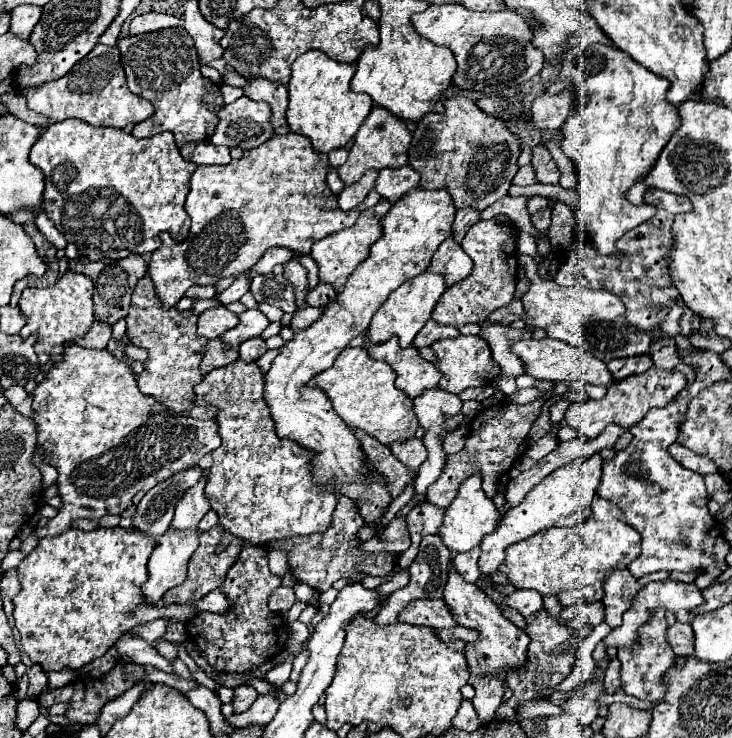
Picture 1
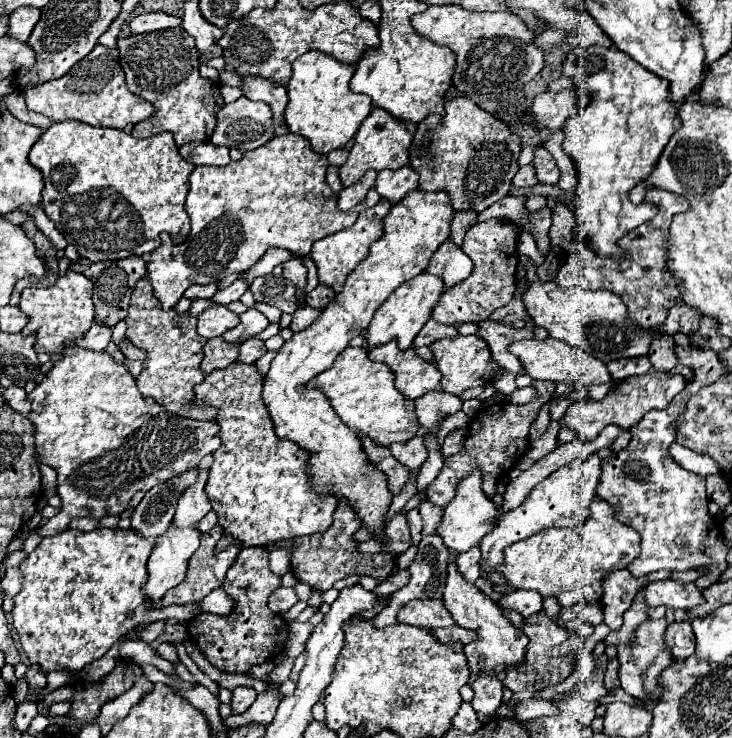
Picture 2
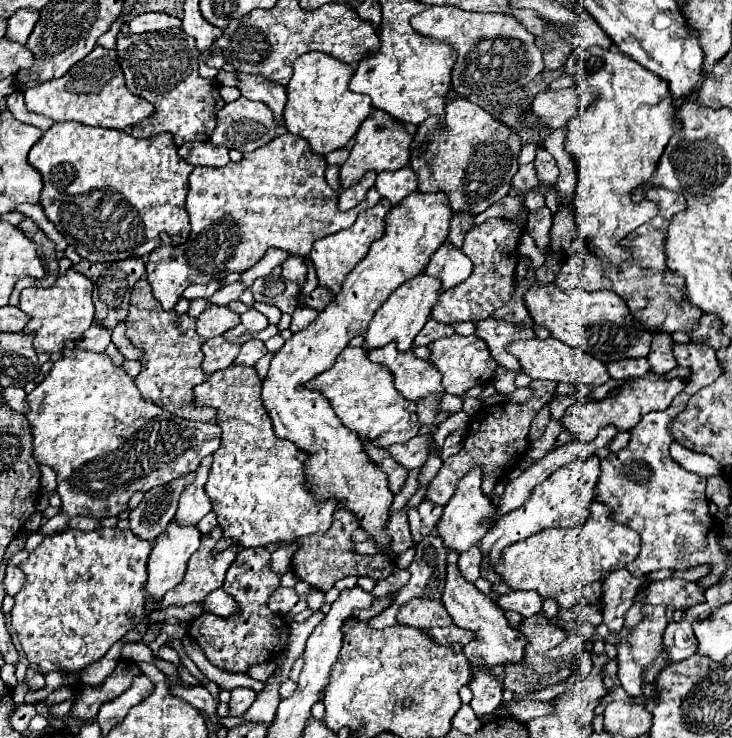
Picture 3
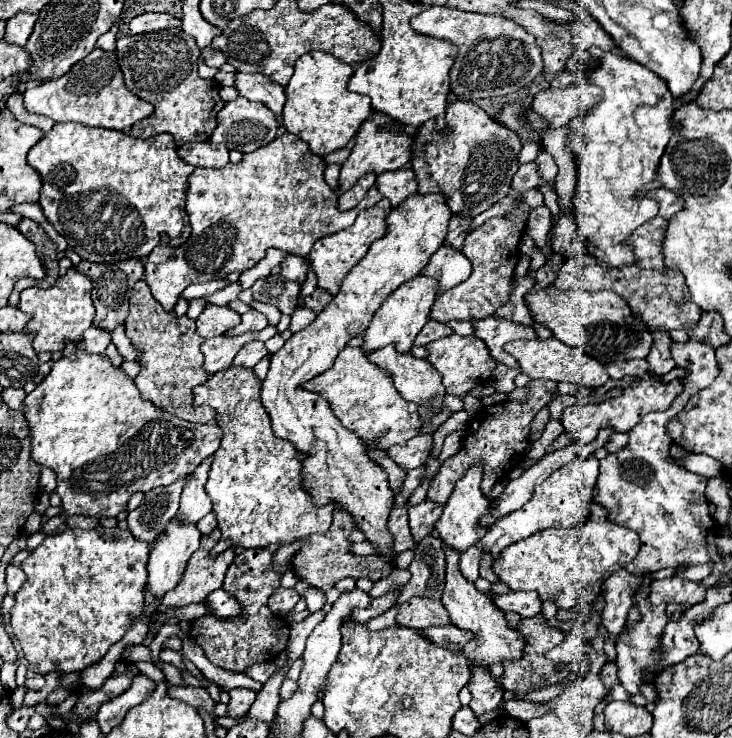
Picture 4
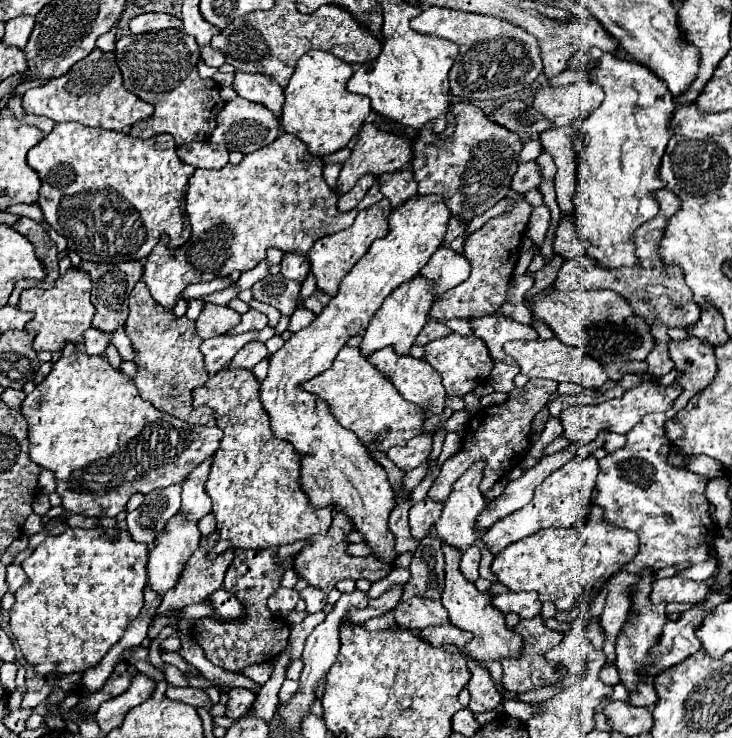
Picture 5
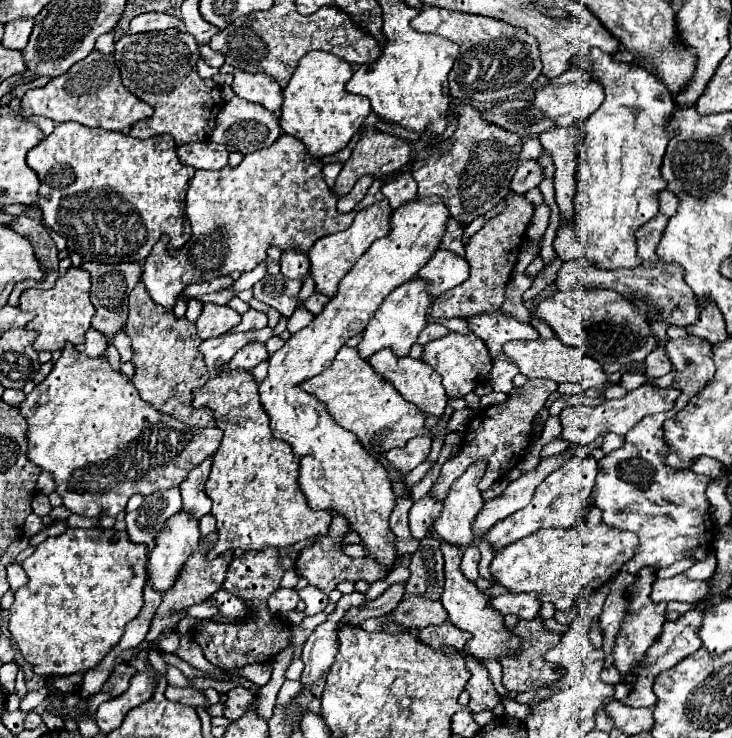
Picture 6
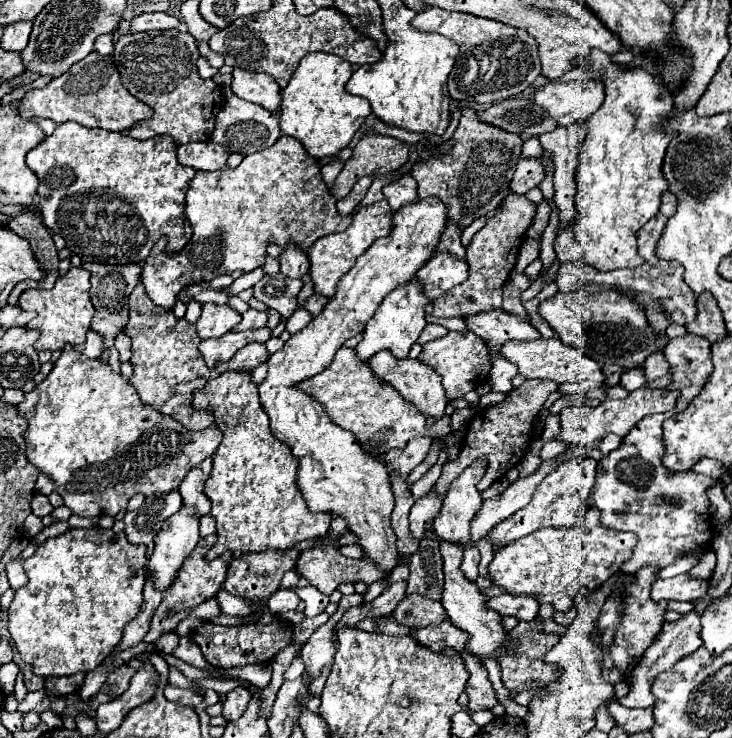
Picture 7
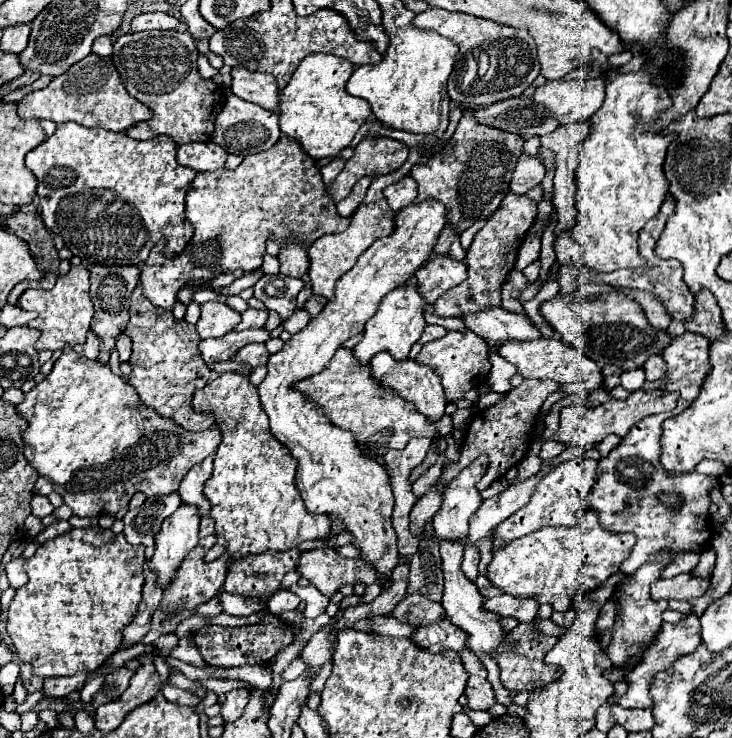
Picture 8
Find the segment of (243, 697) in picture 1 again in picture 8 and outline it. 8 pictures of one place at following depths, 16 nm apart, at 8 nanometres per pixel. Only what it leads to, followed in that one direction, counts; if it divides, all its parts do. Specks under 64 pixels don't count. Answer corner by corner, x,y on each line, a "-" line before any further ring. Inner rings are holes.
238,688
238,690
232,690
226,694
226,700
222,704
222,718
226,722
234,722
242,716
246,704
250,700
250,692
246,688

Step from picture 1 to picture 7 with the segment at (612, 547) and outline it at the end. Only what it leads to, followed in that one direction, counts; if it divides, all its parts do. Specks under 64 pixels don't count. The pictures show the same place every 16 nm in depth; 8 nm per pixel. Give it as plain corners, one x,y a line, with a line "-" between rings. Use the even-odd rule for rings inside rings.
590,508
574,528
542,528
494,552
488,570
492,582
506,592
536,594
540,602
550,602
556,610
566,612
586,584
590,584
590,592
594,592
594,588
600,588
610,576
618,574
620,566
632,556
634,546
636,534
604,528
600,524
600,512

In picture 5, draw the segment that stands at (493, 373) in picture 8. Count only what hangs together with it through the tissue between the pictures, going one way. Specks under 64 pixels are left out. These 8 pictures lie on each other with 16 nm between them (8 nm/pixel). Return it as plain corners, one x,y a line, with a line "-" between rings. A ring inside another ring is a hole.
496,362
492,370
492,386
496,392
510,394
514,390
514,376
518,374
518,366
508,366
504,362

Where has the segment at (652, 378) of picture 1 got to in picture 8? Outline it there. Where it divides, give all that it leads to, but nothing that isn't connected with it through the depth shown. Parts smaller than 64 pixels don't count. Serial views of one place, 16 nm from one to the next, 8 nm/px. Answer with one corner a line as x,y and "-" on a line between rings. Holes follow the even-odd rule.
634,390
626,400
608,400
596,408
588,406
568,406
560,412
560,430
552,440
564,442
566,446
592,446
600,442
608,434
616,434
624,438
630,428
640,422
640,418
658,414
658,412
670,412
676,406
678,392
666,392
666,390

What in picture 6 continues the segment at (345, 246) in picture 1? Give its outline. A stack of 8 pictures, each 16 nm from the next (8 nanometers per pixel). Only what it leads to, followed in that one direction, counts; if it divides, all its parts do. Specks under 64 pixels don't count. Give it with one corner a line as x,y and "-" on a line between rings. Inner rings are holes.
380,200
380,202
360,210
350,228
330,234
330,236
324,236
314,242
314,246
308,250
308,258
310,258
310,272
316,280
318,292
324,292
328,296
334,296
338,292
340,280
344,278
344,274
350,272
350,268
356,264
356,260
370,248
370,244
376,238
382,238
384,234
388,234
390,214
392,214
392,208
390,208
388,200

